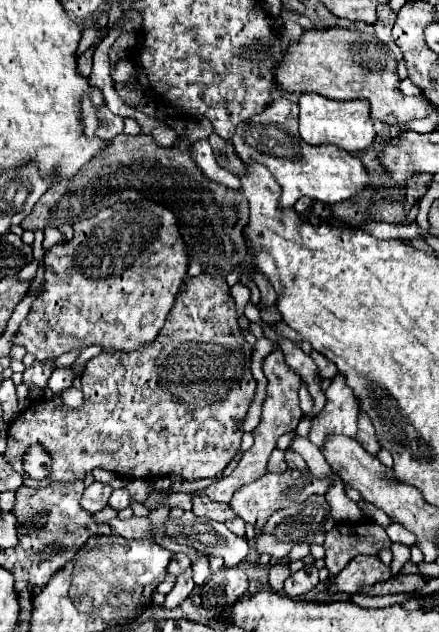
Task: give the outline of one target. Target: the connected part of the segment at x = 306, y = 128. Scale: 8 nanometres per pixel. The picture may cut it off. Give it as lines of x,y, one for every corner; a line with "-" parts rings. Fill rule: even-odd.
304,93
300,95
300,137
310,145
324,145
332,143
348,153
362,151
370,147
370,143
376,137
372,119
370,119
370,105
364,99
352,99
352,101
336,101
322,95

